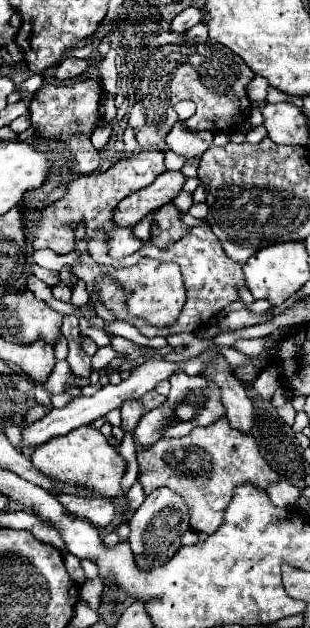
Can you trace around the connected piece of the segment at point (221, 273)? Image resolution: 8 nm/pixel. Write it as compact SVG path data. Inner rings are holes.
M205 223L201 227L193 227L191 233L187 237L183 237L183 241L179 241L177 245L177 251L171 251L171 247L167 251L159 251L155 245L147 243L145 247L141 247L135 255L131 254L131 257L127 259L121 259L121 261L113 261L108 257L109 247L107 247L107 241L109 241L109 235L107 231L99 229L93 239L89 239L89 245L87 245L87 251L92 258L99 264L113 267L129 267L133 263L137 263L137 259L141 257L153 257L153 259L163 259L163 261L175 261L179 267L181 267L181 273L183 279L185 279L185 289L187 289L187 303L179 315L179 319L175 321L175 325L169 325L167 329L155 329L151 325L141 325L139 331L145 335L145 337L155 337L155 335L169 335L169 333L179 333L179 331L195 331L203 325L207 325L207 321L211 321L213 315L217 315L221 309L225 309L229 303L237 301L239 299L239 285L245 281L243 277L243 267L235 261L231 261L219 239L213 235L211 227Z

